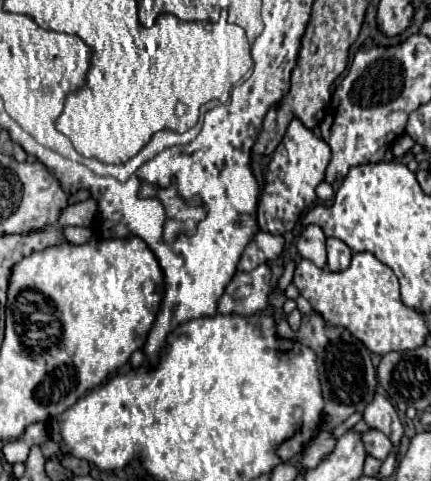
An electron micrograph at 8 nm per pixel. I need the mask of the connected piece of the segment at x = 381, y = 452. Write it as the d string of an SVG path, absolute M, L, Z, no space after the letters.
M370 430L370 432L362 434L362 440L366 444L366 452L370 456L378 458L378 460L386 460L388 454L392 452L392 448L394 448L390 438L384 432L380 432L380 430Z

